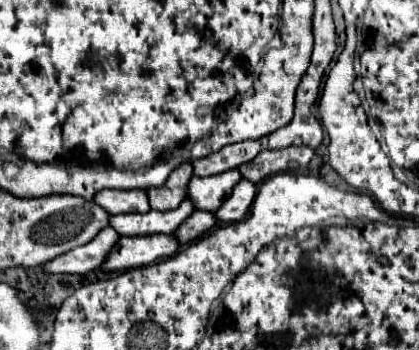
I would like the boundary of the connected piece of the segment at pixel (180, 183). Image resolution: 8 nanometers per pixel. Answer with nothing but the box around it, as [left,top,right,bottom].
[146,163,192,211]

